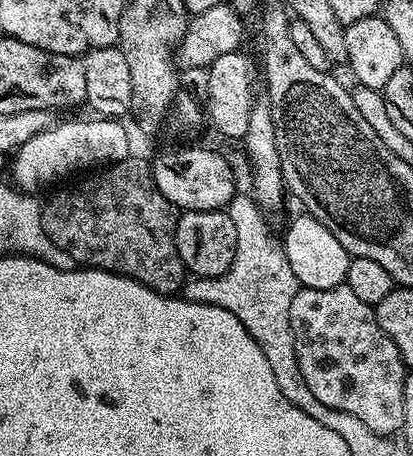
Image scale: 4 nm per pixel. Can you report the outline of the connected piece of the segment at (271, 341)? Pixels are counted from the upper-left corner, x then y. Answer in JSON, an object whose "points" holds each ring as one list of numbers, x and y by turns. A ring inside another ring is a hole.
{"points":[[237,192,229,200,226,213,234,223,236,237,234,260,230,268,217,278,189,277,184,283,182,297,194,304,208,304,234,312,234,316,242,320,242,328,246,328,246,332,254,336,258,348,262,348,262,356,266,356,282,396,286,396,290,404,302,408,306,416,320,414,320,410,326,409,326,404,317,400,314,392,306,388,306,380,302,380,294,348,294,332,290,328,290,300,294,300,296,293,302,289,300,281,294,272,290,272,284,247,277,237,275,240,272,236,264,220,265,213,251,193]]}

